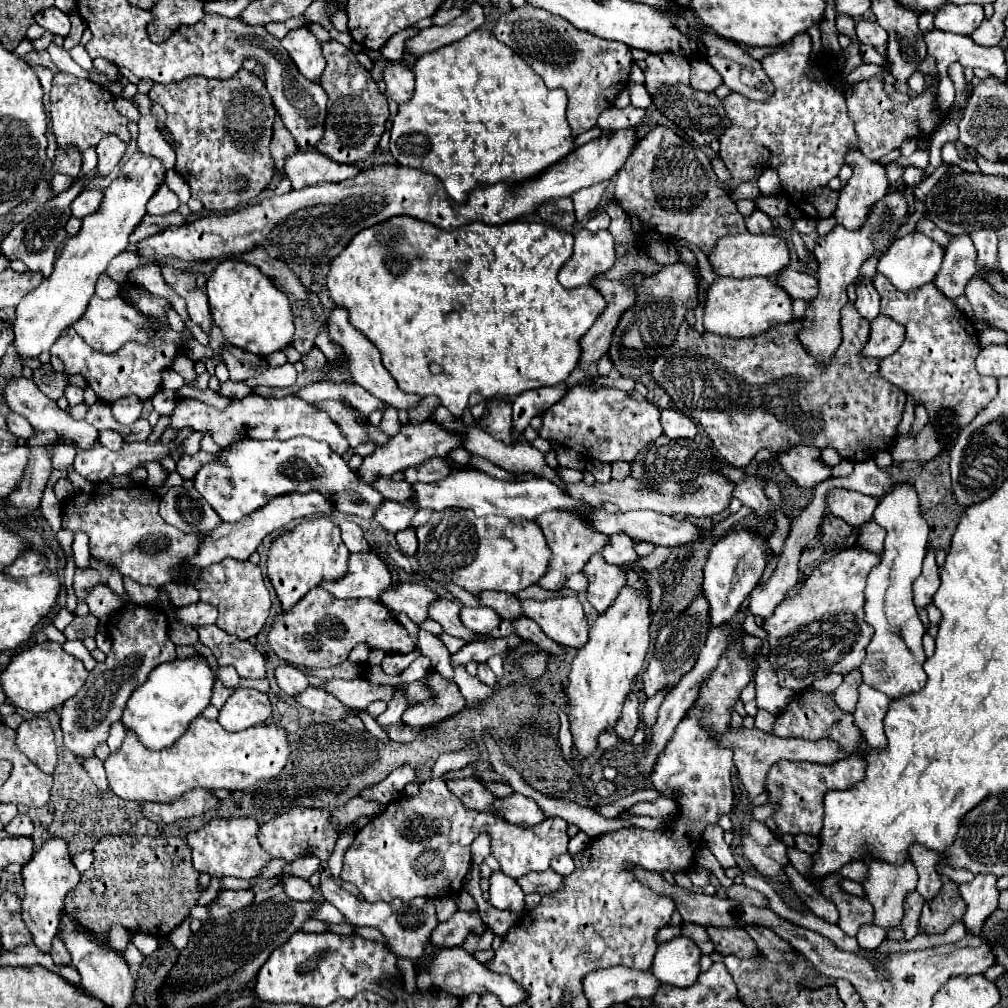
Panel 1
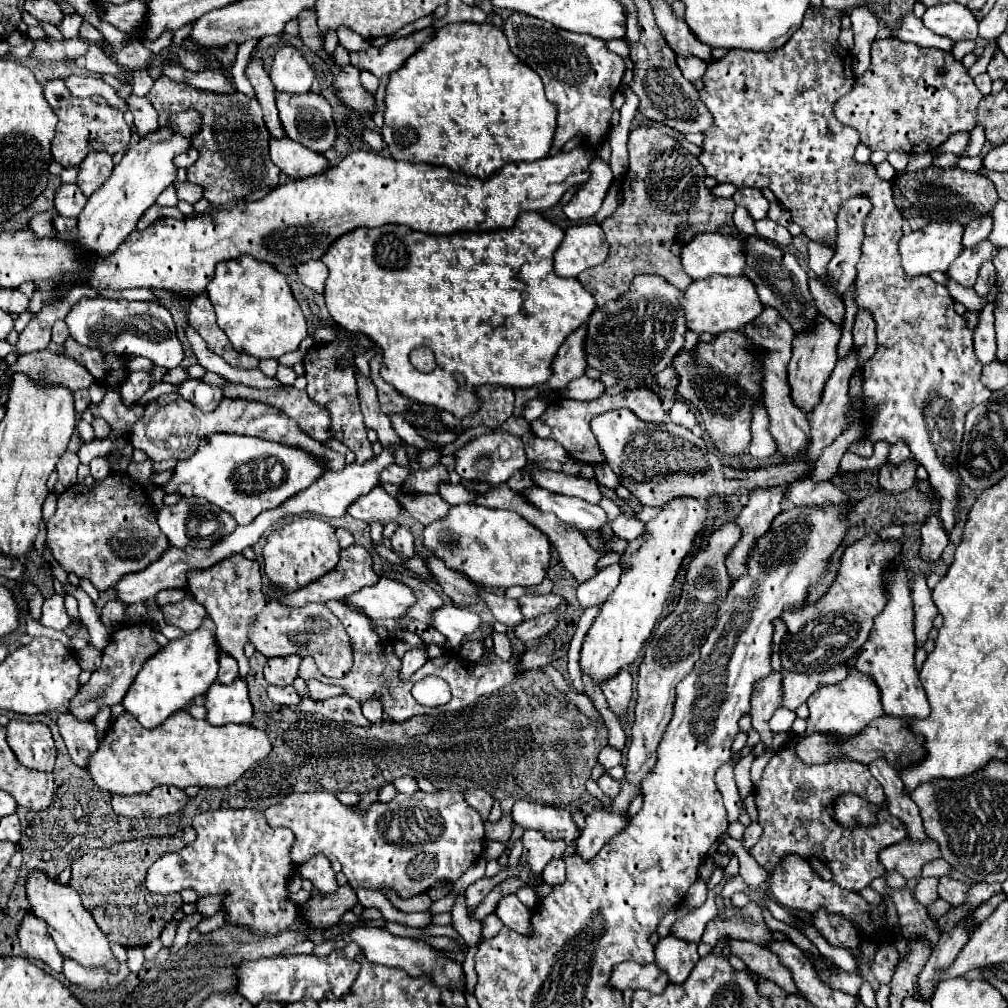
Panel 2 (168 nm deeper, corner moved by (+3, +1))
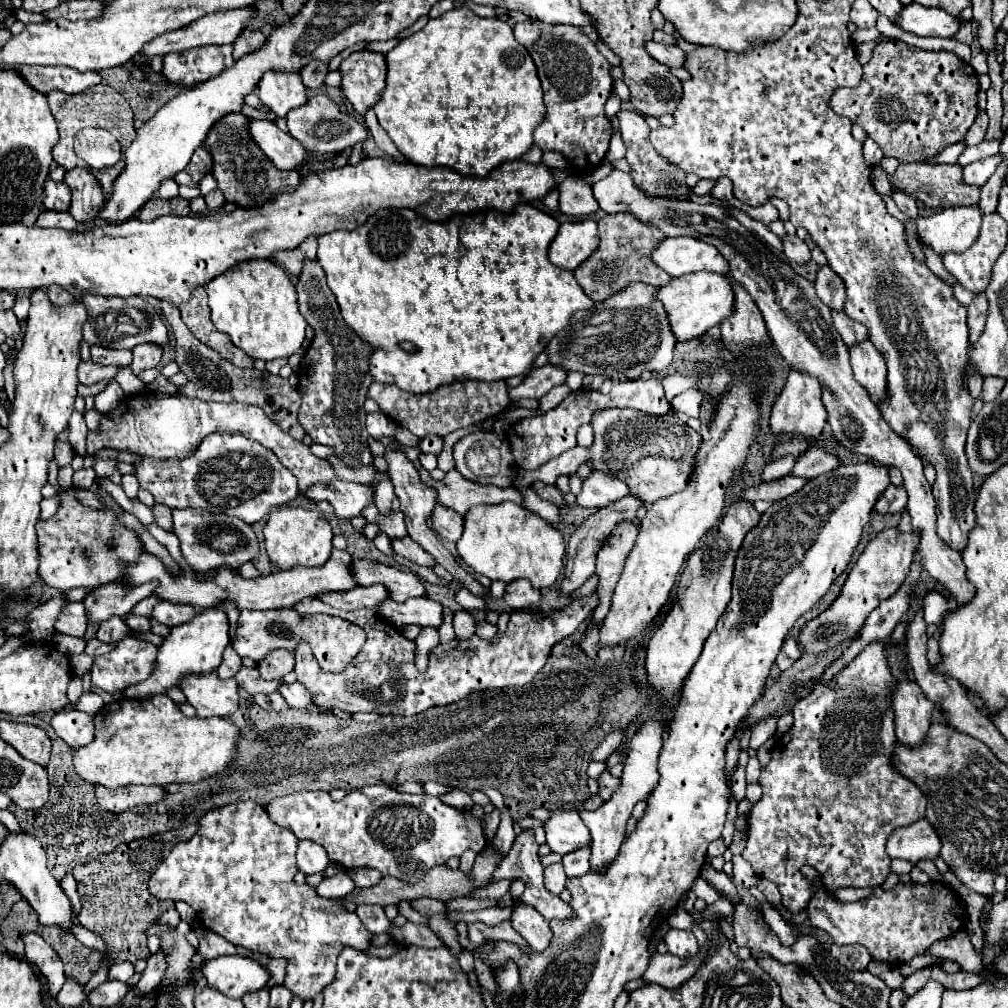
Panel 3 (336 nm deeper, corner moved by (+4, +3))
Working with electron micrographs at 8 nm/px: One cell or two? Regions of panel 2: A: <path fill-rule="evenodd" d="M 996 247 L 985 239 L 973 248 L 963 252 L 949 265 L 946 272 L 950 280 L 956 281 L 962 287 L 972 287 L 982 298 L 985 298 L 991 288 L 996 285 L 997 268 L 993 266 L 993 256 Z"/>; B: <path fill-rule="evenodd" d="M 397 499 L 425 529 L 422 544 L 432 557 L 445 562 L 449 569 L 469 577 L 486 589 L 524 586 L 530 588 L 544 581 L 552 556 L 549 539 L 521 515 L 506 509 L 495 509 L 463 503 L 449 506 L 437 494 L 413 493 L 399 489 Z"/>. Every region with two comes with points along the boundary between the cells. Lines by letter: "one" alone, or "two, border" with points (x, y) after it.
A: two, border (991, 259), (986, 259), (978, 268), (974, 287)
B: two, border (450, 506), (444, 516), (432, 520), (425, 526)

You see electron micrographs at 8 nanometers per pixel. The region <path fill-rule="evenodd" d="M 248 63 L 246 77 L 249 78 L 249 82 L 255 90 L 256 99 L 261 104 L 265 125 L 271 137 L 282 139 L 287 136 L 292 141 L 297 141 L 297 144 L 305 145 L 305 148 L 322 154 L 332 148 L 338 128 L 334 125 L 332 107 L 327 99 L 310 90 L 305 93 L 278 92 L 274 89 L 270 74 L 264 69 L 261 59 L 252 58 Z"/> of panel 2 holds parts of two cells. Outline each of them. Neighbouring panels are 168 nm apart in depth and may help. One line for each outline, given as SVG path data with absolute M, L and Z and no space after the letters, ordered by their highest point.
M252 58L247 64L246 77L255 90L257 101L261 104L264 113L264 120L269 134L272 138L282 139L286 136L281 120L279 120L278 110L275 100L275 90L270 74L263 67L261 59Z
M275 90L274 94L279 120L289 139L317 153L325 154L325 151L332 148L338 128L333 122L332 107L323 95L310 90L305 93L286 93Z

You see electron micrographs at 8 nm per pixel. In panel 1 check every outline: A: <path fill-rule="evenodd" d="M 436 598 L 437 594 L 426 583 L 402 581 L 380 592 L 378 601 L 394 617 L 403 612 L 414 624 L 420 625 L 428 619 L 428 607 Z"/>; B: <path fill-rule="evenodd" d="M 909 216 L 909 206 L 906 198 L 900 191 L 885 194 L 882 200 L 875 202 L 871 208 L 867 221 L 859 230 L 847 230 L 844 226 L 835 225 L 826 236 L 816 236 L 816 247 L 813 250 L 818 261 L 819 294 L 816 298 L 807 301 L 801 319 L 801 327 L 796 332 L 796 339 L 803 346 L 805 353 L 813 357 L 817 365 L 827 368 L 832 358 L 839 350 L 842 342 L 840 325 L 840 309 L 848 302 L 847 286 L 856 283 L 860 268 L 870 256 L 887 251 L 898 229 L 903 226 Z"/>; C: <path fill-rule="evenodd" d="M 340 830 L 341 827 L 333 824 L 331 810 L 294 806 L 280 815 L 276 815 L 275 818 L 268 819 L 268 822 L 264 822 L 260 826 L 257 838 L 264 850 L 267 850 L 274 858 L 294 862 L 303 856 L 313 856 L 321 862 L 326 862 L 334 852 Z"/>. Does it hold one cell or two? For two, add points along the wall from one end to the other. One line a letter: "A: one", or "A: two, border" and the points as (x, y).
A: one
B: one
C: one

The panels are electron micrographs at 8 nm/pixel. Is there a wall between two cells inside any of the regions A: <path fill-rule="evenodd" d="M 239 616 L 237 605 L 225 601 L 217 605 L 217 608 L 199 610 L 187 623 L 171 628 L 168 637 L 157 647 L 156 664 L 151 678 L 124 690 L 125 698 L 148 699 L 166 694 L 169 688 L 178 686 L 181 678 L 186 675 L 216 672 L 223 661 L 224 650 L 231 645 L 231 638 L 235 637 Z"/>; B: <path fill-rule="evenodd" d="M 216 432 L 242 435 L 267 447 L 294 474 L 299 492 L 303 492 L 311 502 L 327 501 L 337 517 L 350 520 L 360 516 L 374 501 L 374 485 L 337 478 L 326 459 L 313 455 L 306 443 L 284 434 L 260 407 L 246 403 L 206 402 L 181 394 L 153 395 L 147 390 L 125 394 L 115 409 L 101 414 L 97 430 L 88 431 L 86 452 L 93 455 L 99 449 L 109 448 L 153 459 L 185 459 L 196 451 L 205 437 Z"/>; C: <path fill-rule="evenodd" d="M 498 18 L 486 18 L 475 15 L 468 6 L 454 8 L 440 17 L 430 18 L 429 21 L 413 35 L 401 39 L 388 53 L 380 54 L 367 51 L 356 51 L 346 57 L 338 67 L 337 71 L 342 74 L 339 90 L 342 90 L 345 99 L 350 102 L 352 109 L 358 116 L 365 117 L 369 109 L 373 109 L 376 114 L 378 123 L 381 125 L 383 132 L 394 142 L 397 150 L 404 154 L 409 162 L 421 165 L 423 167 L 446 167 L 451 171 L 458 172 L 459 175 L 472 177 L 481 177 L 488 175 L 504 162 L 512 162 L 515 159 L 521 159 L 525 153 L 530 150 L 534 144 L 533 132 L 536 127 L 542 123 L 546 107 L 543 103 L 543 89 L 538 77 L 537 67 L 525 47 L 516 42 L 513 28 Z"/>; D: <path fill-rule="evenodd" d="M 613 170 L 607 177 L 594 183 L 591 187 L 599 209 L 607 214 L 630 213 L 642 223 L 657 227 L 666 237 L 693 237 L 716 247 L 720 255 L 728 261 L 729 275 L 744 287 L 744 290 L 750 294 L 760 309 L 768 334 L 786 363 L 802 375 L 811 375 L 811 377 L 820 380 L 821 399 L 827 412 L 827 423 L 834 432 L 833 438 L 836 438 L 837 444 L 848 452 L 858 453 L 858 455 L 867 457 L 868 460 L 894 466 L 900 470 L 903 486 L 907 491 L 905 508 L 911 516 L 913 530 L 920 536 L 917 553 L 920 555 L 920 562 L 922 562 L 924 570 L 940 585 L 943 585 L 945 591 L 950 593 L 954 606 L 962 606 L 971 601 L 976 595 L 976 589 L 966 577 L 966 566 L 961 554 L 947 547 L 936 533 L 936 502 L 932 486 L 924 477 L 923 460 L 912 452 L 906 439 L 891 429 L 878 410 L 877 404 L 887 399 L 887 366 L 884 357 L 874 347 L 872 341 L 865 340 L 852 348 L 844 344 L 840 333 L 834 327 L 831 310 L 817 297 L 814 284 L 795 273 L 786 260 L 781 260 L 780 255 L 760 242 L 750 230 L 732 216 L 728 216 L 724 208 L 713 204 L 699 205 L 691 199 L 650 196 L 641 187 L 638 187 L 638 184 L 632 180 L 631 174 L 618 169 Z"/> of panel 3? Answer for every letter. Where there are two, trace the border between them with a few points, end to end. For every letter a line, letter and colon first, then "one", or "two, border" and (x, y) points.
A: two, border (216, 608), (220, 608), (225, 613), (229, 624), (228, 634), (231, 637)
B: two, border (336, 478), (326, 482), (316, 482), (302, 491)
C: two, border (385, 54), (384, 88), (374, 108)
D: two, border (849, 348), (849, 363), (852, 376), (865, 390), (867, 396), (876, 404)

